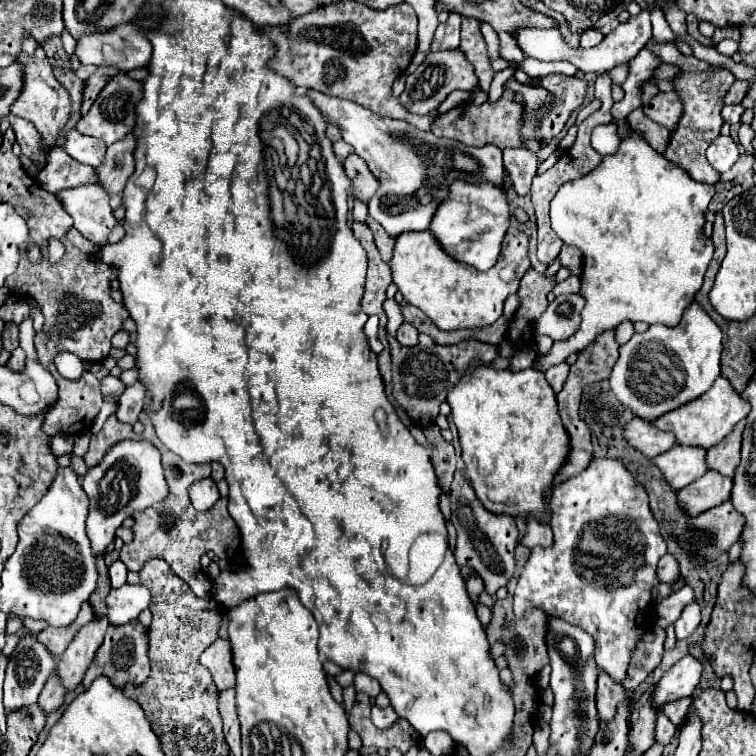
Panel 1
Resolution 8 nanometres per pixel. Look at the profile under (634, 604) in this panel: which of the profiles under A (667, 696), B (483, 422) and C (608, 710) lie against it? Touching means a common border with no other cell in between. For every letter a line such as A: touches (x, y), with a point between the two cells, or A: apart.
A: apart
B: touches (548, 512)
C: touches (610, 676)

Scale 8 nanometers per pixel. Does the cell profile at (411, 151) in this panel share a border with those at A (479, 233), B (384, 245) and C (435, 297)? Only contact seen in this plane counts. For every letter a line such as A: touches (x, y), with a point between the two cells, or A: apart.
A: touches (447, 193)
B: touches (382, 226)
C: touches (411, 231)

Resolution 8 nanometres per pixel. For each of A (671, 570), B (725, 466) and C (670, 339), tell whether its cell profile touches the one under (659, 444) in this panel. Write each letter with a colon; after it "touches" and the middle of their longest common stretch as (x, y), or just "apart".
A: apart
B: apart
C: touches (642, 418)

